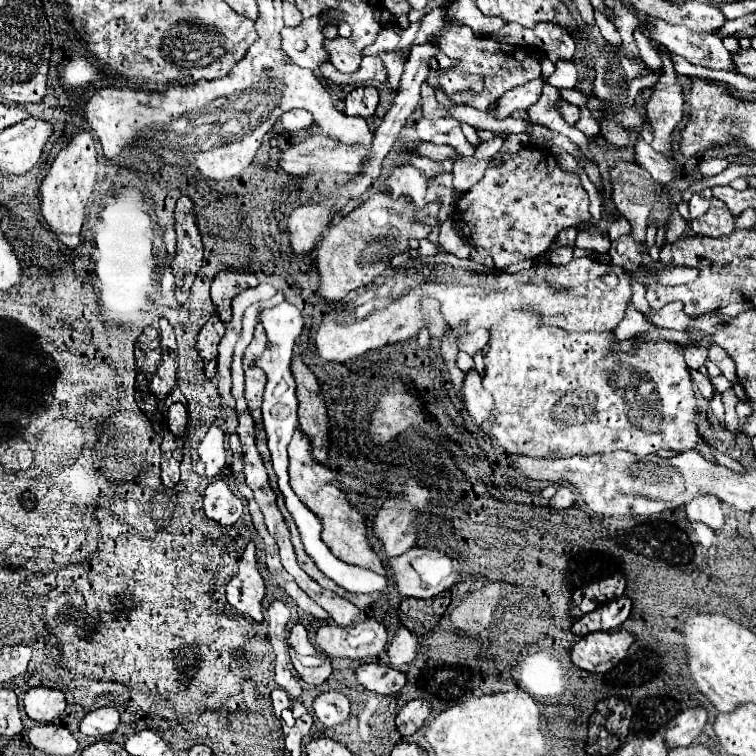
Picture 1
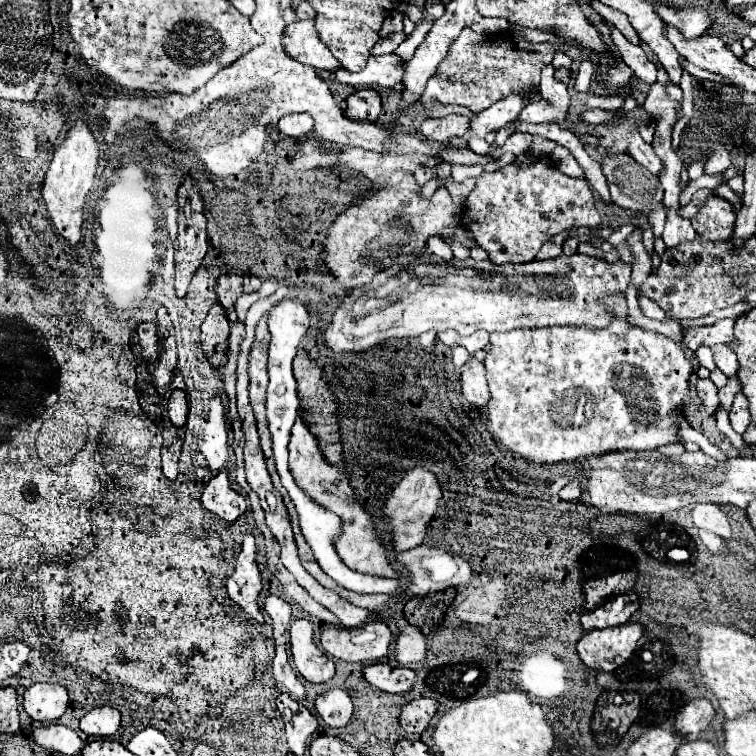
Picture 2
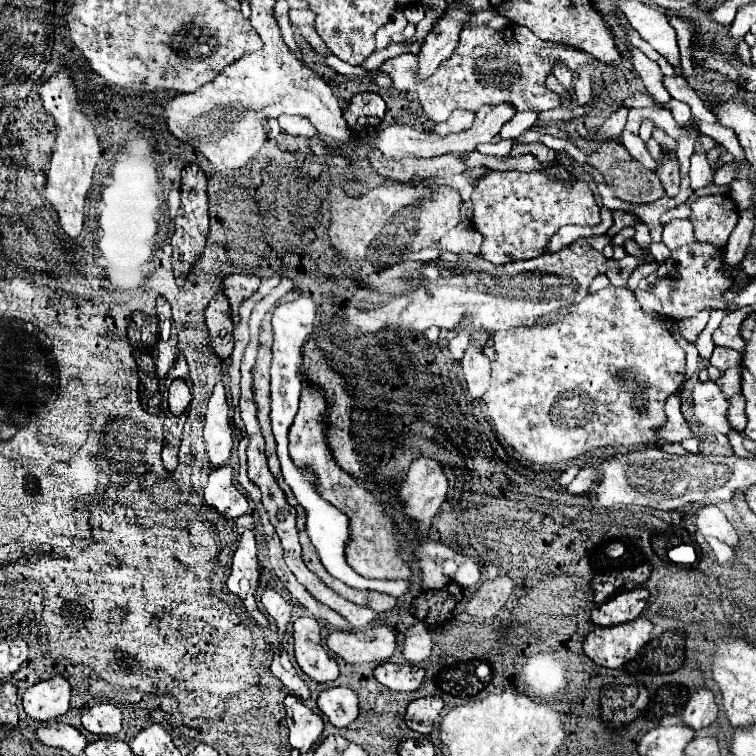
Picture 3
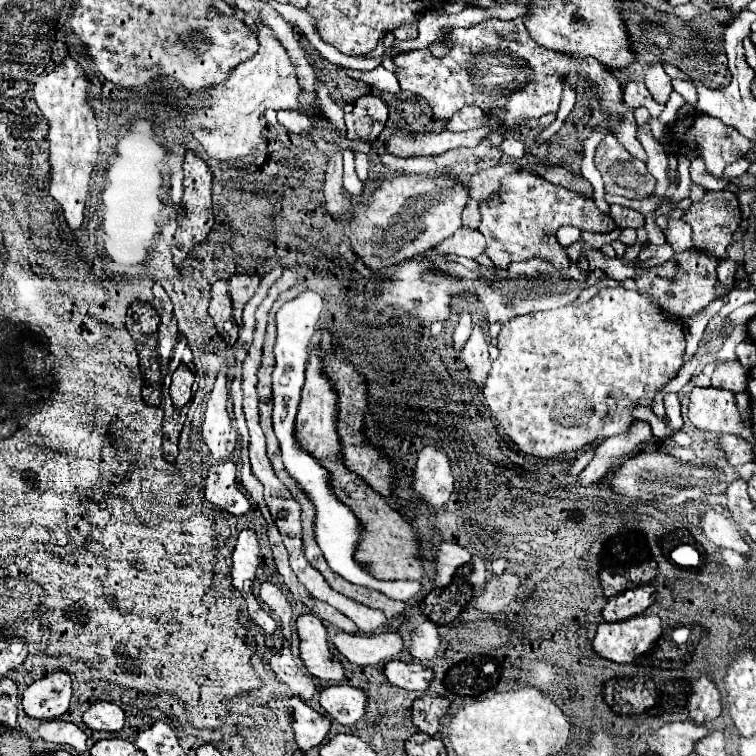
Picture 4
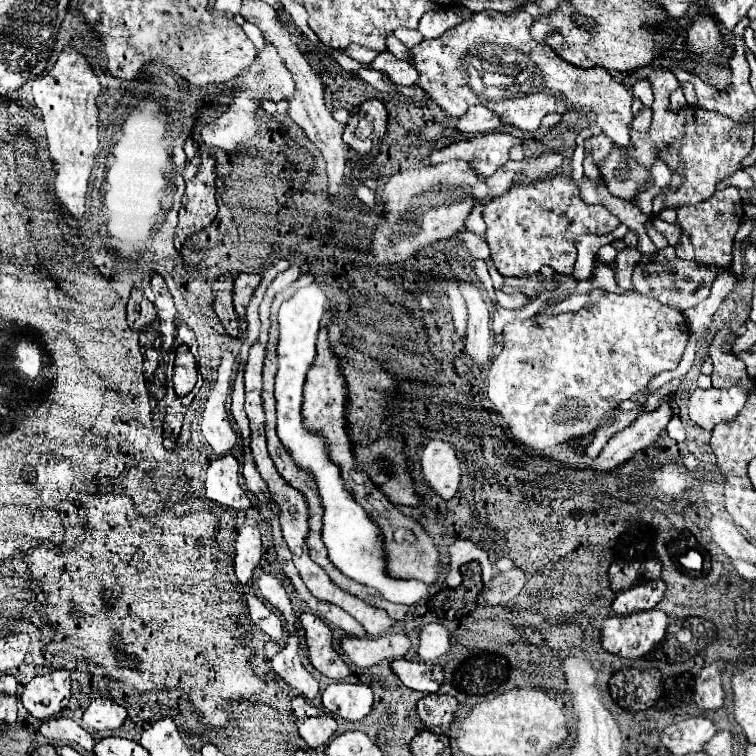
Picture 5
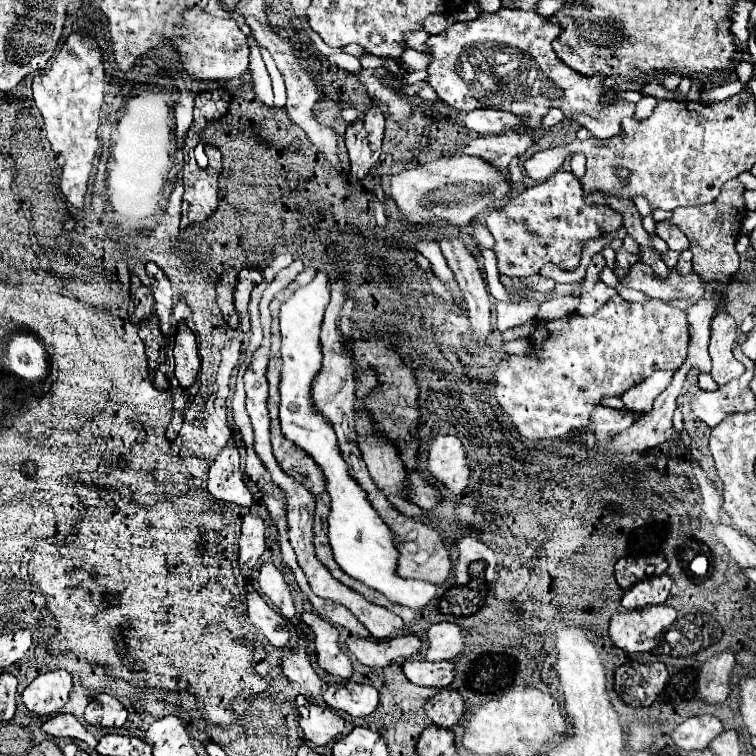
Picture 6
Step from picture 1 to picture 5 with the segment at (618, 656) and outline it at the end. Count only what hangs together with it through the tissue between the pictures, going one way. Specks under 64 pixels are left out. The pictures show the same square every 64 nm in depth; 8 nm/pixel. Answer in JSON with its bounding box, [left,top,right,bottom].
[600,610,668,658]

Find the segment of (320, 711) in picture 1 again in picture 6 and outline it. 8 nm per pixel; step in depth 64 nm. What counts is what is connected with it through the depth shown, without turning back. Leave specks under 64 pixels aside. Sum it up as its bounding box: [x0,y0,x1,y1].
[324,682,378,718]

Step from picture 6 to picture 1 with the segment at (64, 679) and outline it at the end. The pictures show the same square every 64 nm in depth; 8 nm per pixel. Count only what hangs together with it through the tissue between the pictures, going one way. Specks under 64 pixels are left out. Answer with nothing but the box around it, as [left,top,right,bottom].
[24,686,66,724]

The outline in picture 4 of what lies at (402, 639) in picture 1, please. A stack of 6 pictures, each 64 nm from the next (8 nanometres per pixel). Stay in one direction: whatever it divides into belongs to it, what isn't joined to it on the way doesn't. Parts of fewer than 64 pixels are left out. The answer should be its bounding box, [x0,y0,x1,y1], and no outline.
[410,622,440,662]

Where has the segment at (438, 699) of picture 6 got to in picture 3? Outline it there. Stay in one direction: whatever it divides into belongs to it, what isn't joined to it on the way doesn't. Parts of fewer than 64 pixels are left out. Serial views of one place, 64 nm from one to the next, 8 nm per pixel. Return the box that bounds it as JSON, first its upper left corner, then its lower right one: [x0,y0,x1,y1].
[406,698,444,734]

